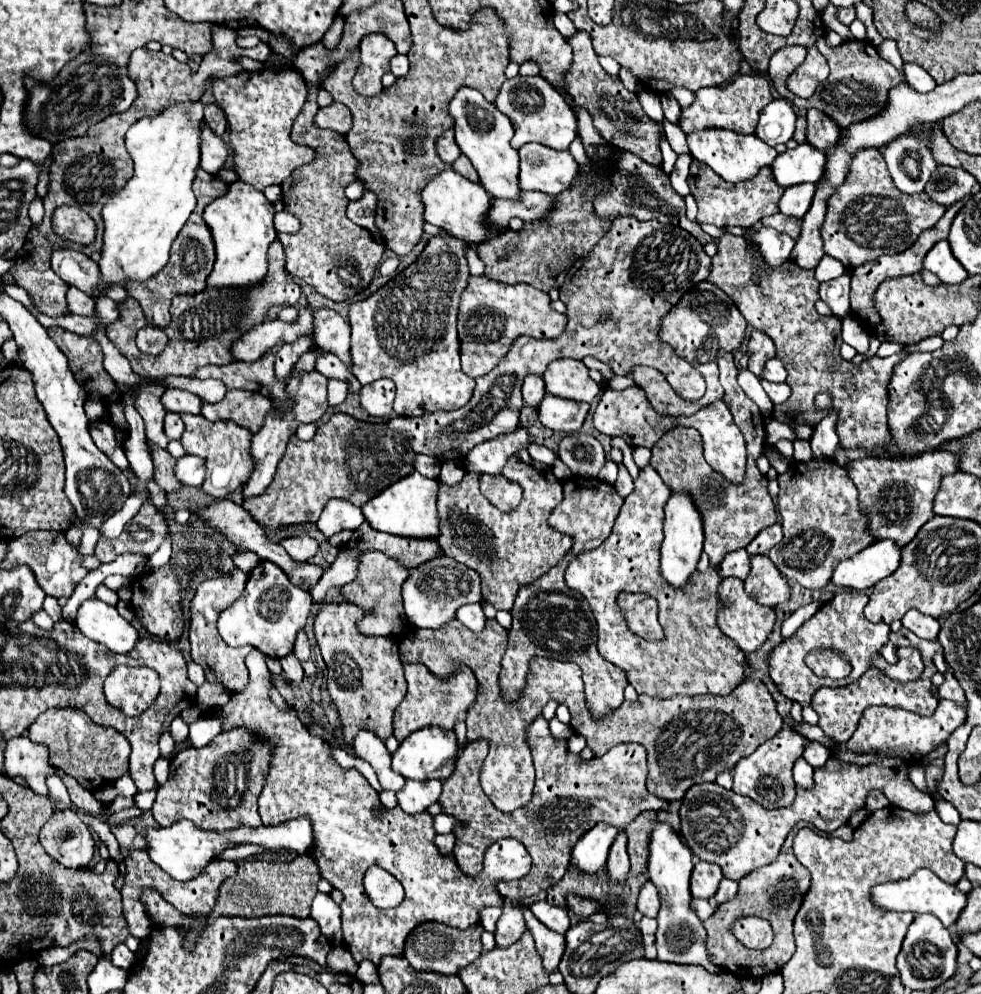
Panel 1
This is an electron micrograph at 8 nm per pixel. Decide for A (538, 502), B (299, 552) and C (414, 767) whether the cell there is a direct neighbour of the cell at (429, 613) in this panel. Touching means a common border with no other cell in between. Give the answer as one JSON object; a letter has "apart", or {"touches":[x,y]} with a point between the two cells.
{"A":{"touches":[469,568]},"B":"apart","C":"apart"}

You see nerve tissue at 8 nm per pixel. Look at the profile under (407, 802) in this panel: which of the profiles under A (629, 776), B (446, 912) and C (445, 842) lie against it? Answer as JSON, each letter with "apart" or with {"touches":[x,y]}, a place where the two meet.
{"A":{"touches":[441,791]},"B":{"touches":[410,813]},"C":"apart"}

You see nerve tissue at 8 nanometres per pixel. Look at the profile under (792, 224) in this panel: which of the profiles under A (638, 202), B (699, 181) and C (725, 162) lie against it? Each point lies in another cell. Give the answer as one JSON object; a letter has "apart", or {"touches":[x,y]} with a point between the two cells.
{"A":"apart","B":{"touches":[769,215]},"C":"apart"}

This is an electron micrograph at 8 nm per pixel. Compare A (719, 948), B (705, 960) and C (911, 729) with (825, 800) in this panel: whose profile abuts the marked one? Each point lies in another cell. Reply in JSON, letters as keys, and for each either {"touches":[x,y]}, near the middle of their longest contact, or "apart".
{"A":{"touches":[764,864]},"B":{"touches":[685,843]},"C":{"touches":[870,762]}}

